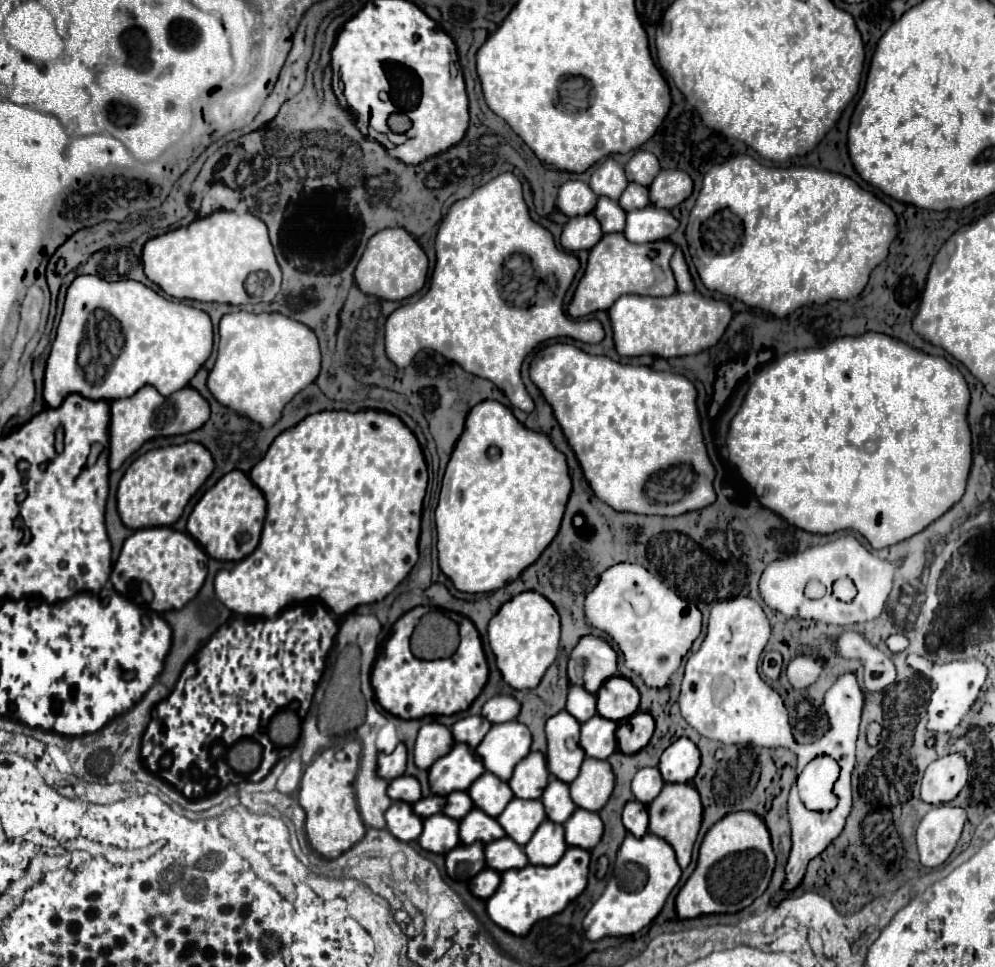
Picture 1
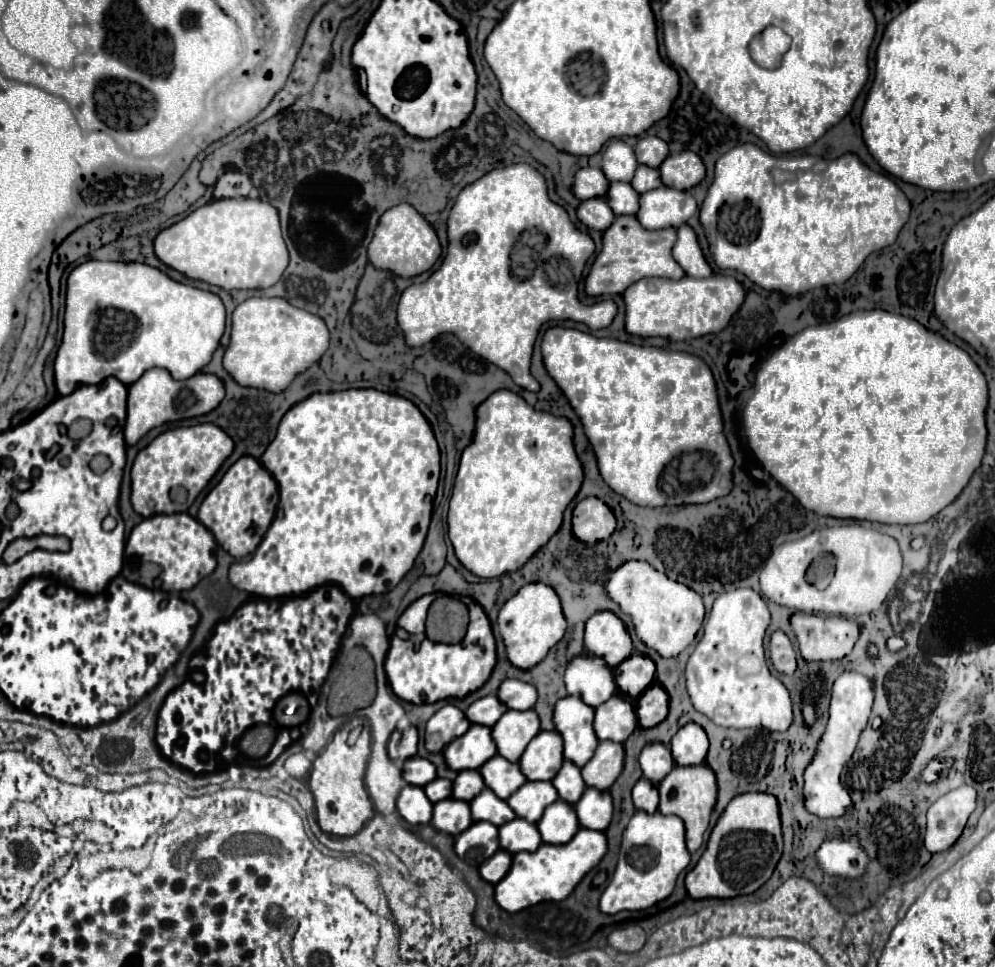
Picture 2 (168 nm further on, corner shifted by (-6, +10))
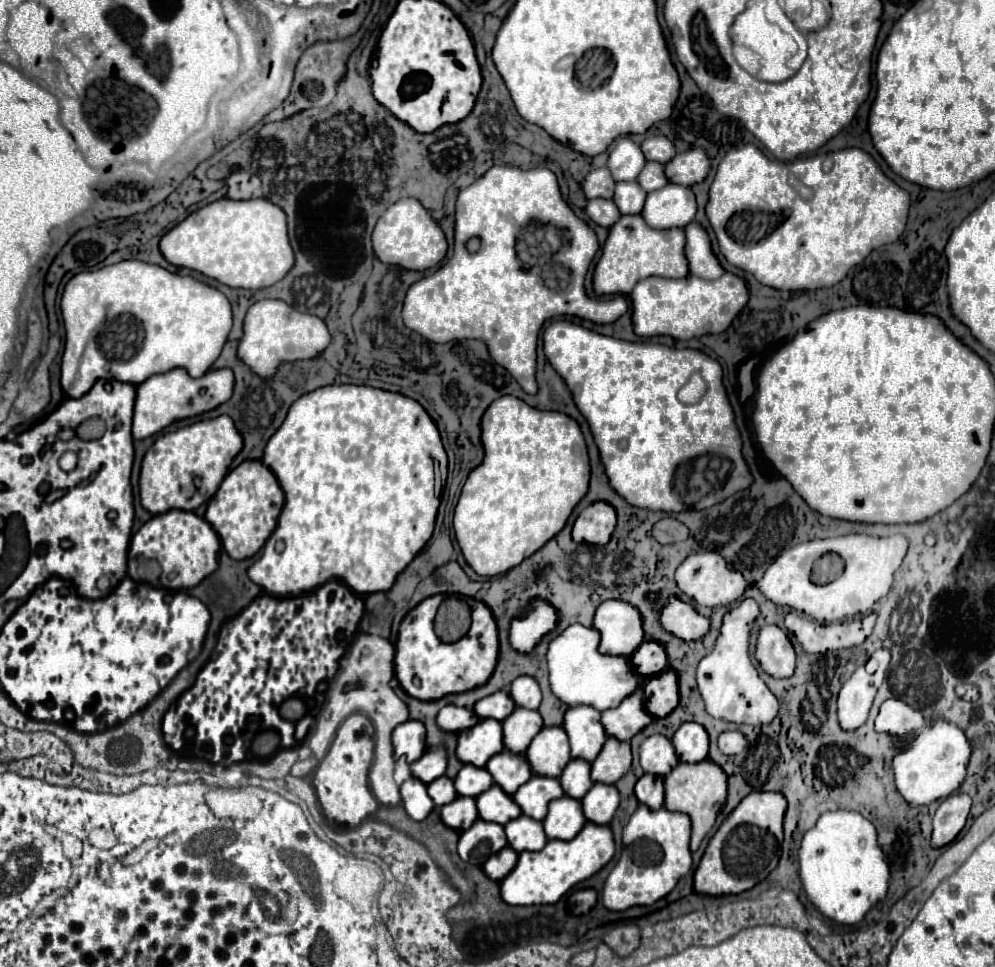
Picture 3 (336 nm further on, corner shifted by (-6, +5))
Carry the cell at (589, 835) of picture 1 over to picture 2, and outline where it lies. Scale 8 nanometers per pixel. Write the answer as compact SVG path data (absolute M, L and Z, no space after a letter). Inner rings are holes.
M585 789L583 797L575 805L575 811L581 827L605 831L613 815L613 801L609 791L599 793L599 789Z

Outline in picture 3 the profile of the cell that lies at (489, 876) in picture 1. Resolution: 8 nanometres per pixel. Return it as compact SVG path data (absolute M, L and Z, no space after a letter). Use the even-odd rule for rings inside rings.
M505 846L503 850L499 850L499 854L493 854L493 856L485 862L483 870L485 870L485 874L487 874L491 880L501 882L501 880L515 868L517 856L519 856L519 854L517 854L515 850L511 850L509 846Z

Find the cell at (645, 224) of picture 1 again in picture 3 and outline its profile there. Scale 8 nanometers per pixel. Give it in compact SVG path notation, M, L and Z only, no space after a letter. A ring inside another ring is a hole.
M667 184L663 190L647 194L643 220L655 230L685 228L695 218L695 196L691 188L679 184Z

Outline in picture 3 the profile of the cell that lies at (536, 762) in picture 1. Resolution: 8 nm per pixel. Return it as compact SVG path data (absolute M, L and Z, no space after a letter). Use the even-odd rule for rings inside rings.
M561 726L543 728L529 744L525 758L535 774L547 778L559 778L563 766L567 766L567 762L571 760L565 730Z

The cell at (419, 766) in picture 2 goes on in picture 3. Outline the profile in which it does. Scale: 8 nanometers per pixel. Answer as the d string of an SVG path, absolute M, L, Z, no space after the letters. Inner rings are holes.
M435 748L425 752L419 760L411 764L411 774L419 778L423 784L431 784L435 778L443 776L447 768L447 756L443 748Z

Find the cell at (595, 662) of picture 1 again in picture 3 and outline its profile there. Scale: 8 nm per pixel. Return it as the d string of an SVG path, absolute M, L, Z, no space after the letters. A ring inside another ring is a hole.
M607 600L593 618L593 628L601 634L599 652L629 658L643 642L641 616L629 602Z

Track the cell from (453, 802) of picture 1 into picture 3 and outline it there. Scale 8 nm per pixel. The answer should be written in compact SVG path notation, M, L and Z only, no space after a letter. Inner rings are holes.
M463 766L453 782L455 782L455 790L459 796L477 798L479 794L491 788L493 778L485 768L479 770L477 766Z

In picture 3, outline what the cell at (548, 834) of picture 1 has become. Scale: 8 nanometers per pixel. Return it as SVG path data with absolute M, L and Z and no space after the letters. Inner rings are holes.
M557 798L549 806L549 814L543 820L543 828L549 840L571 840L585 826L583 810L575 798Z

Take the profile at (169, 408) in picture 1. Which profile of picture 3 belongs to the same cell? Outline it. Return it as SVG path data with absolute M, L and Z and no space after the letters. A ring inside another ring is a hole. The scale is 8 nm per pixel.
M171 370L165 374L155 374L137 386L135 398L135 414L133 414L133 438L143 440L161 432L175 420L199 416L217 408L219 404L231 398L233 390L233 374L231 370L209 370L201 378L189 378L185 370Z

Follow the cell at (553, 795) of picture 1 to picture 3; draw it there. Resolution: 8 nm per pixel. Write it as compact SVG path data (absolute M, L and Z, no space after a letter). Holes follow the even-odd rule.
M571 760L565 766L563 774L559 776L559 782L567 796L581 800L583 794L587 794L587 790L593 786L593 782L589 778L589 770L591 770L591 764L583 762L583 760Z

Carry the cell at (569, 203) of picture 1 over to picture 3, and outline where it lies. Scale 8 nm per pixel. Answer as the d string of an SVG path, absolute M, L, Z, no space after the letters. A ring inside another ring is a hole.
M597 168L585 176L581 188L589 200L591 198L611 198L615 190L615 182L607 168Z

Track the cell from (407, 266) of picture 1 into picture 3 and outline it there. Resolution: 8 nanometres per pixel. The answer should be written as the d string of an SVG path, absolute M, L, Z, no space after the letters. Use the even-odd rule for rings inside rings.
M403 198L391 204L379 218L373 232L373 252L383 264L393 264L405 270L421 272L431 266L437 266L445 258L447 240L439 224L415 198Z

